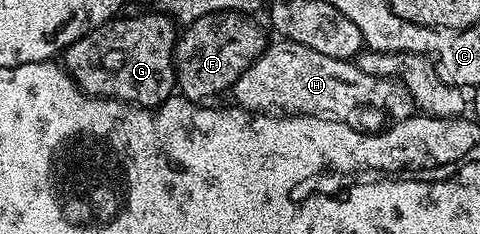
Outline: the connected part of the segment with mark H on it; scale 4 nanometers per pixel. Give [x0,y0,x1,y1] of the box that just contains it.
[231,39,415,121]

